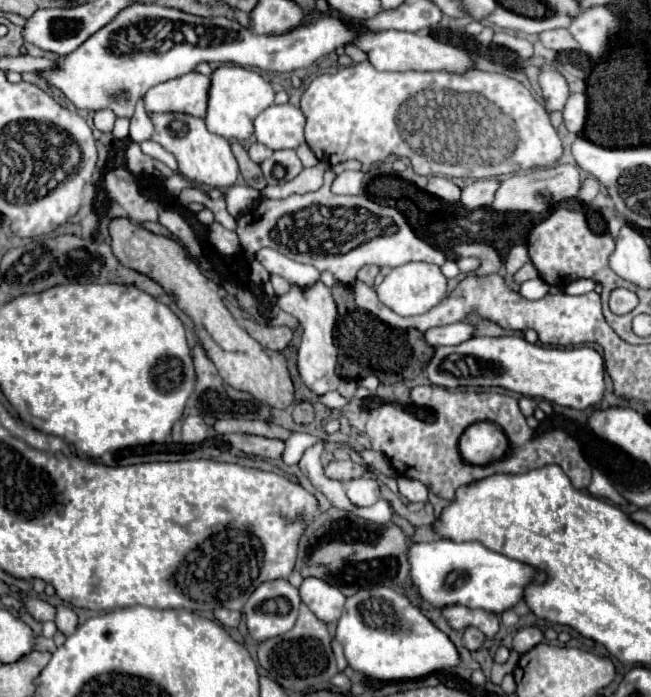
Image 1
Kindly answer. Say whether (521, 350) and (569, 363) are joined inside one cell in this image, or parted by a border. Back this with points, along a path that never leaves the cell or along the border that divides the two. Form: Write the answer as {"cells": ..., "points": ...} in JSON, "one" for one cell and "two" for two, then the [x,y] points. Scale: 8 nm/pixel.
{"cells":"one","points":[[545,357]]}

